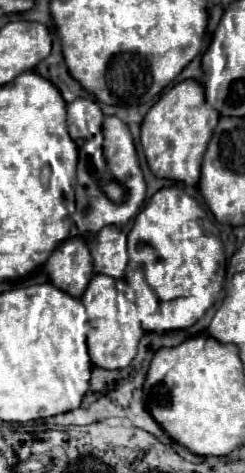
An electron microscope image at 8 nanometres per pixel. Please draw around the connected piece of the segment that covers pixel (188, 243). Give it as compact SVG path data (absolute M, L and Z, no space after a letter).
M164 187L156 191L148 199L146 207L136 215L128 233L128 257L130 261L124 281L136 293L136 305L144 331L164 333L192 327L206 313L206 309L214 304L213 295L222 291L225 278L218 272L226 263L222 243L216 237L216 227L198 201L178 187Z

